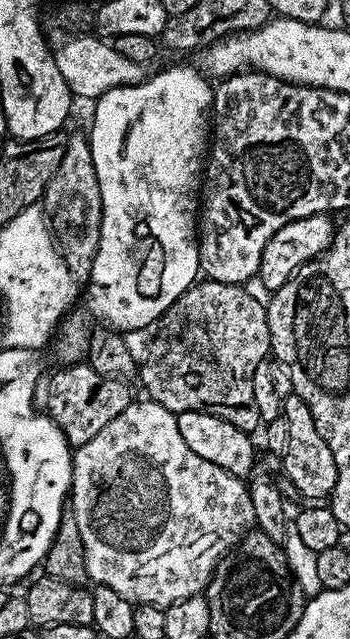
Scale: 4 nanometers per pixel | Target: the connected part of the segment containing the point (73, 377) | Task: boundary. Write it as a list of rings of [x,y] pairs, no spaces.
[[[86,364],[59,367],[49,376],[49,403],[46,416],[54,421],[55,426],[65,435],[68,445],[78,447],[89,443],[105,423],[113,423],[125,407],[133,400],[131,389],[126,380],[117,377],[103,377],[95,373]]]

